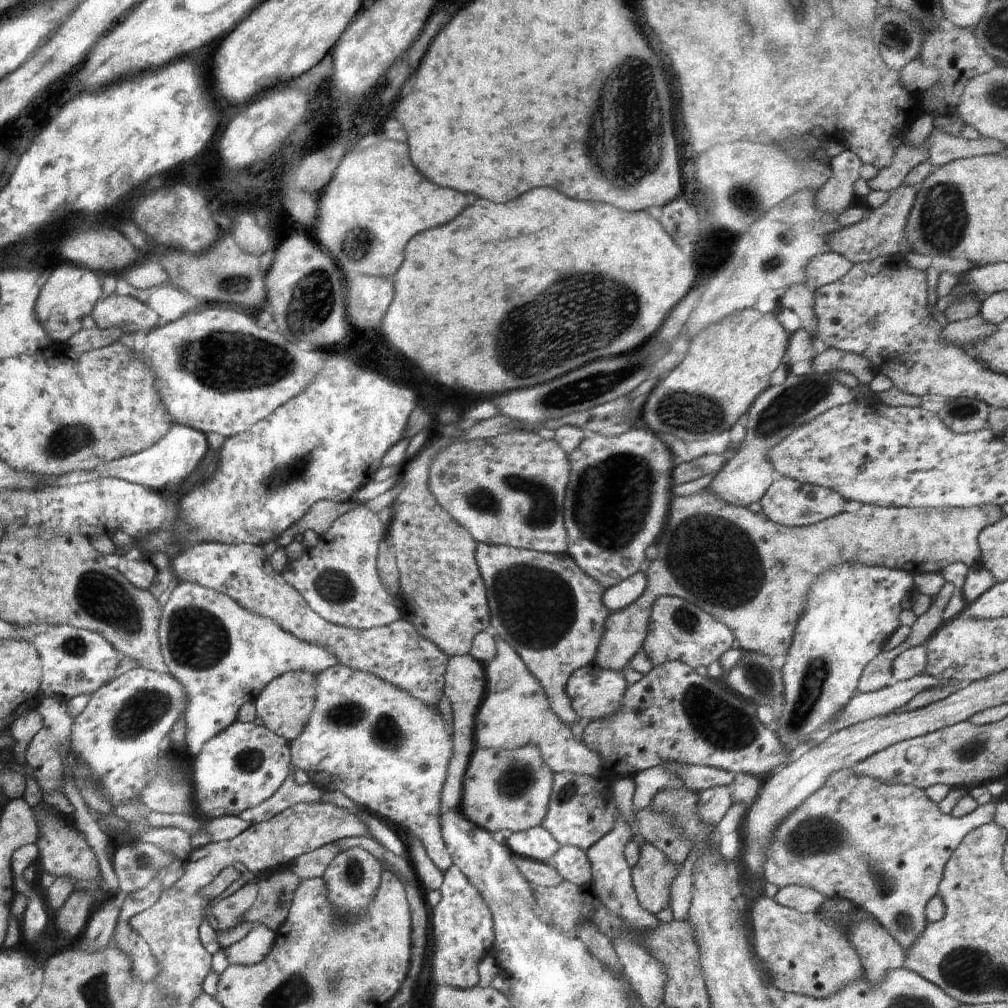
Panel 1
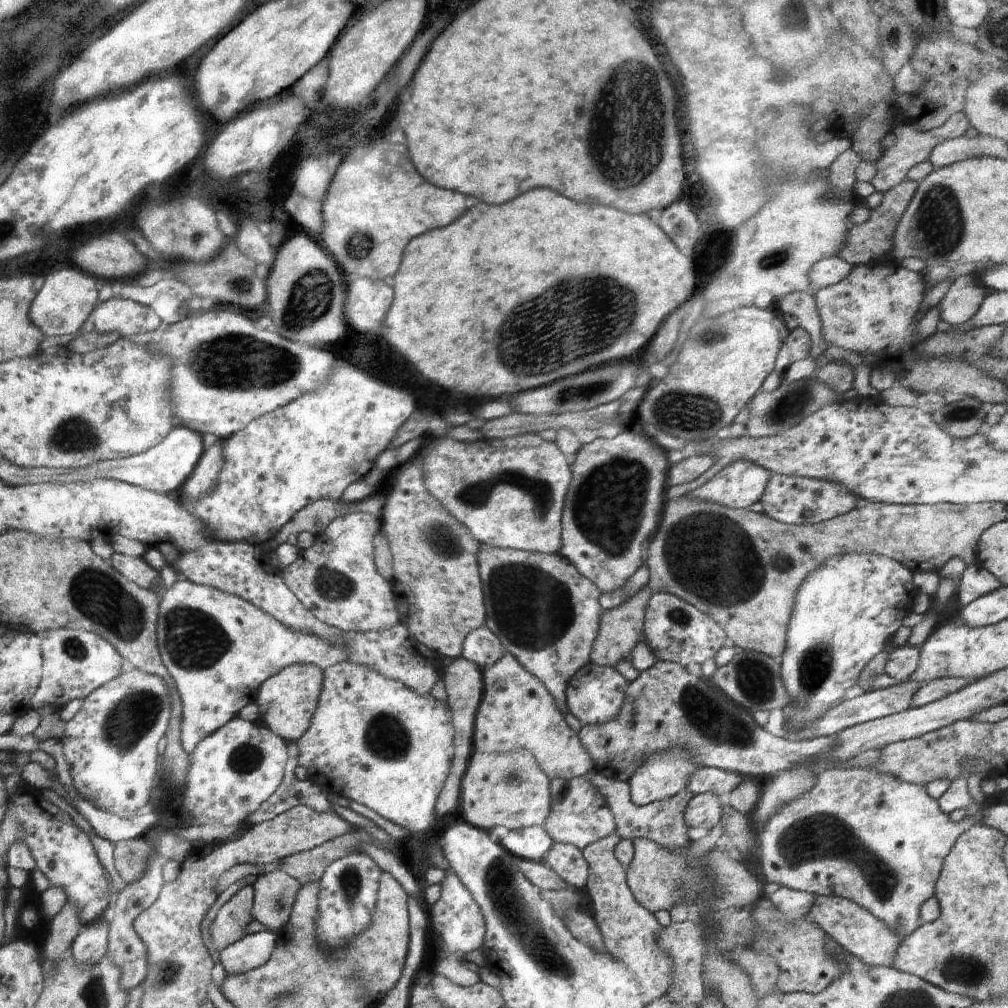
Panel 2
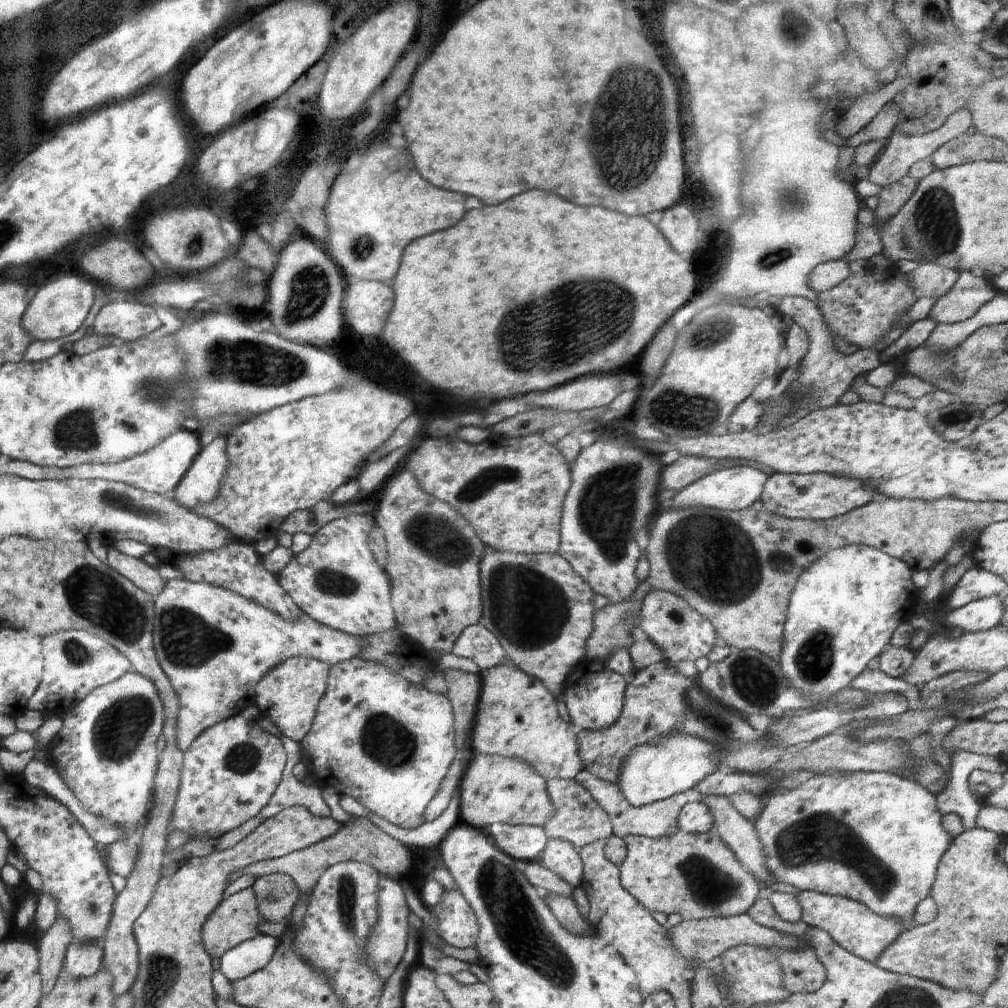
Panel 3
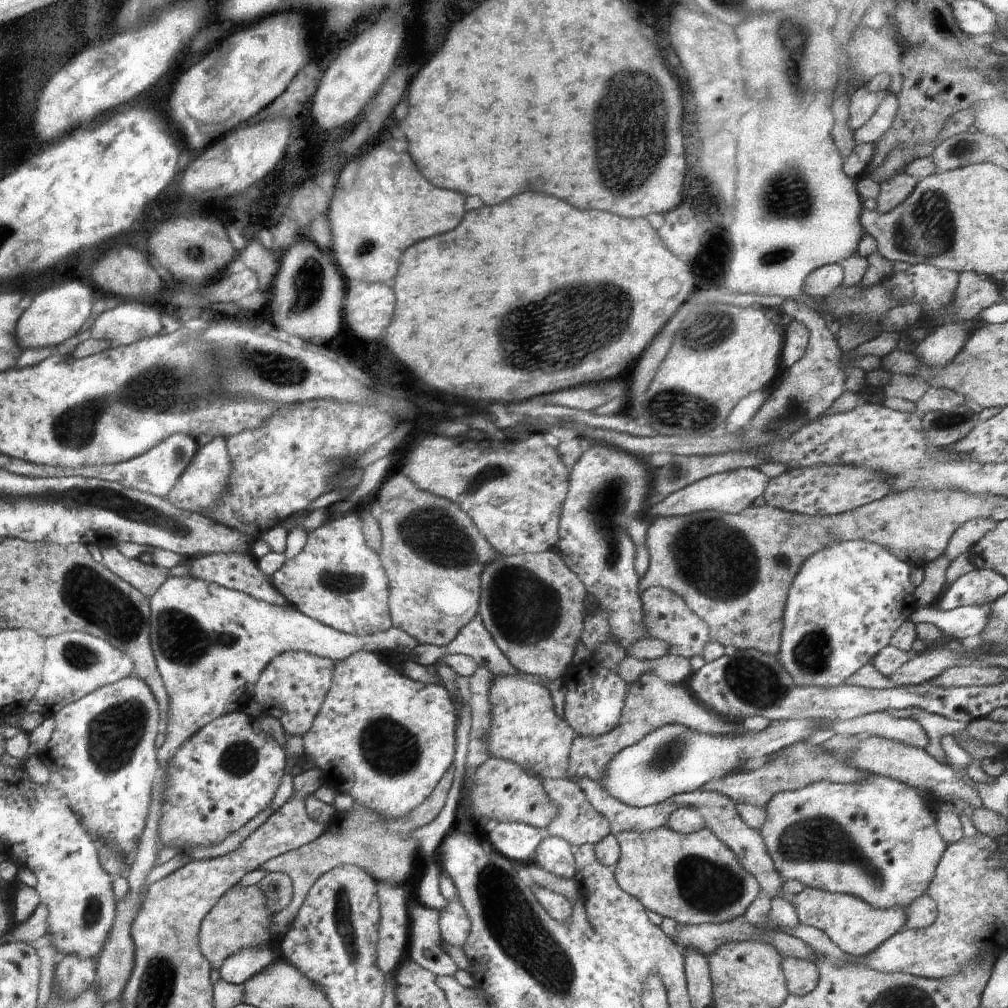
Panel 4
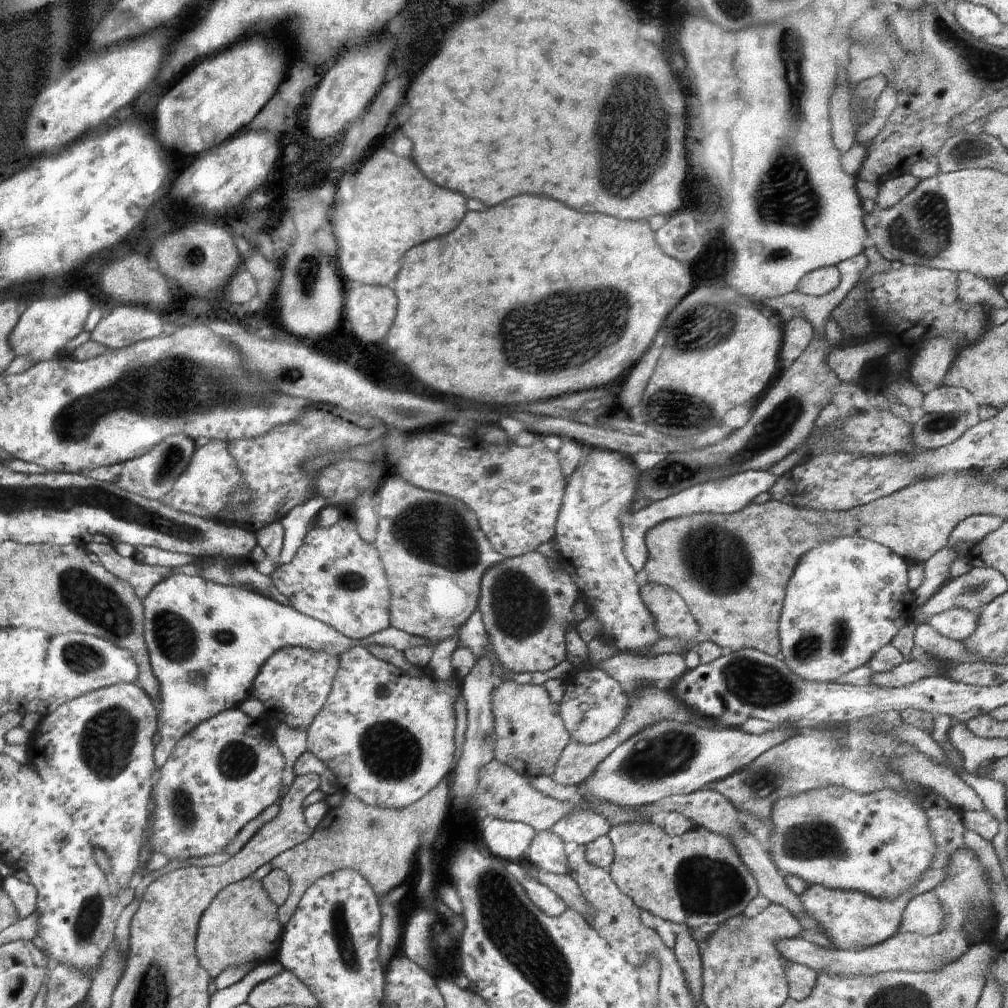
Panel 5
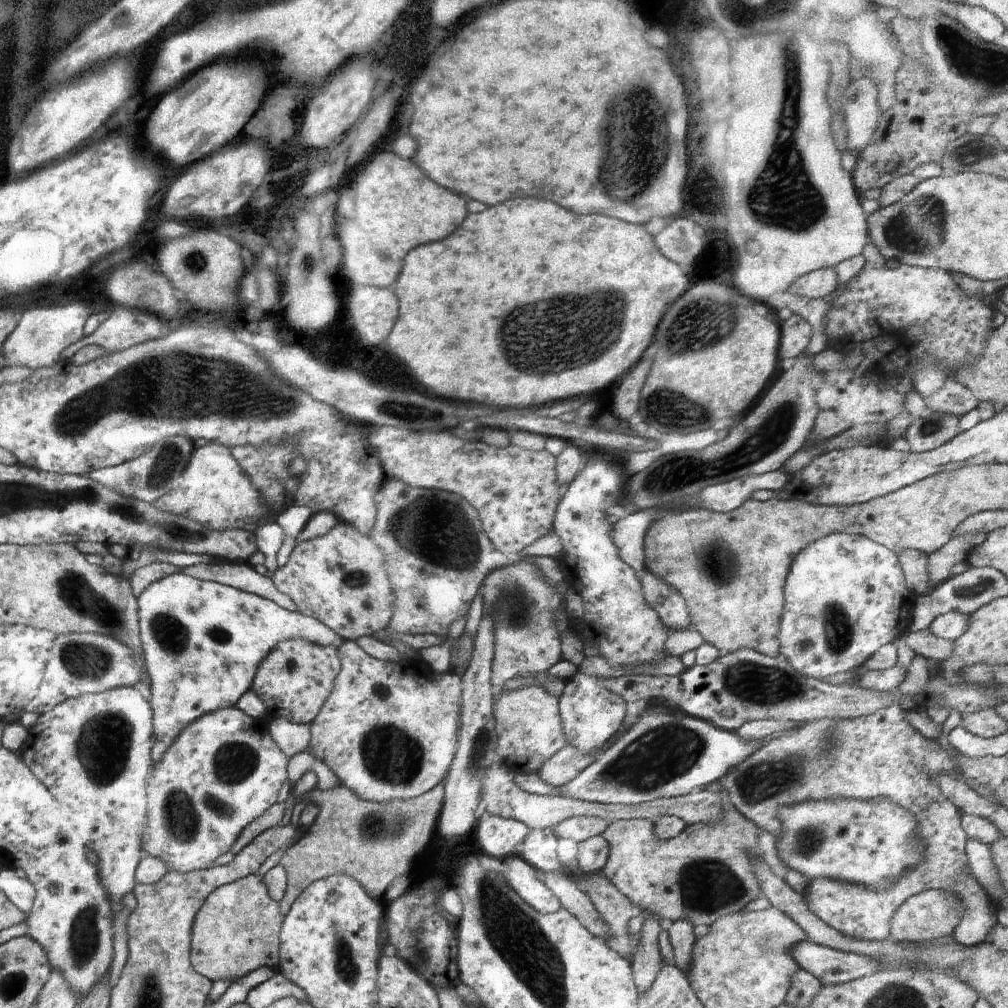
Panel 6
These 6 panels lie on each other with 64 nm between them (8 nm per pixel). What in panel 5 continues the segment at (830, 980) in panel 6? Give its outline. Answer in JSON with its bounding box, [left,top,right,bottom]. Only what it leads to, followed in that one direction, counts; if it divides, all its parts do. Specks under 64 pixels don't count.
[778,847,995,977]

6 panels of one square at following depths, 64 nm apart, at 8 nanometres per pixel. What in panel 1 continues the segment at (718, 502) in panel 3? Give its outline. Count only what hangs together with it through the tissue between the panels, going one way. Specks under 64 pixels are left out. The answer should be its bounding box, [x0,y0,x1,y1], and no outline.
[706,372,869,508]

